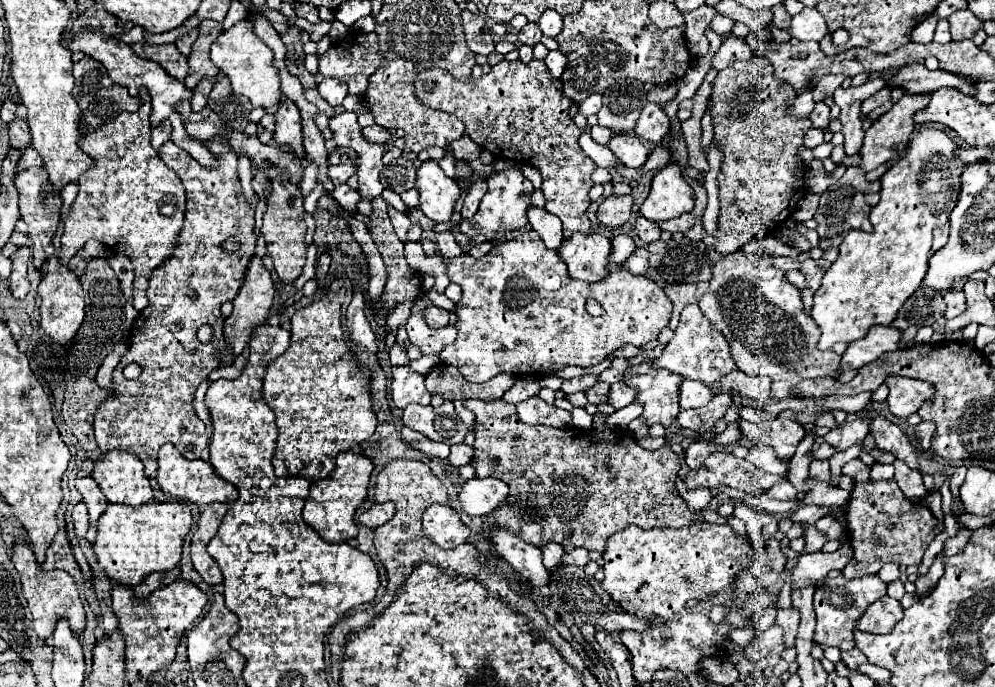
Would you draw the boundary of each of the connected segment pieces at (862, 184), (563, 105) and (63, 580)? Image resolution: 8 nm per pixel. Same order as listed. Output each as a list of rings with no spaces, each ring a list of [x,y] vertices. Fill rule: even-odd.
[[[849,167],[849,169],[845,171],[845,175],[843,175],[837,183],[839,183],[839,185],[851,183],[851,185],[857,187],[857,191],[861,191],[861,193],[877,193],[877,191],[879,191],[879,181],[867,183],[867,181],[865,181],[865,175],[863,175],[861,169],[857,169],[857,167]]]
[[[501,61],[481,79],[455,79],[445,69],[427,69],[419,73],[415,93],[425,105],[455,113],[463,121],[465,133],[481,149],[491,151],[495,159],[537,167],[543,177],[541,191],[545,195],[545,209],[563,221],[565,239],[575,231],[591,233],[587,207],[591,201],[589,189],[593,185],[591,171],[595,163],[577,143],[581,129],[569,117],[571,101],[563,97],[561,81],[545,69],[545,61]],[[427,81],[435,81],[435,85],[425,89]]]
[[[17,541],[15,549],[13,549],[13,565],[15,569],[19,571],[19,577],[21,577],[21,585],[23,585],[23,595],[29,603],[29,611],[33,613],[33,629],[37,631],[39,639],[47,641],[53,631],[55,631],[55,625],[59,623],[59,619],[67,619],[69,621],[69,627],[75,635],[81,635],[85,631],[85,611],[83,611],[83,605],[81,605],[81,599],[79,599],[79,593],[77,593],[77,585],[73,581],[73,577],[65,571],[43,571],[37,561],[33,561],[33,555],[31,547],[25,543],[25,541]]]

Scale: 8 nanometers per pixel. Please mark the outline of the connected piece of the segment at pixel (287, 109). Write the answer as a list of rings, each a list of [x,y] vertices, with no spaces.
[[[281,101],[279,111],[275,113],[275,133],[273,139],[275,143],[281,145],[289,145],[291,153],[305,161],[305,149],[303,149],[303,135],[301,135],[301,117],[299,117],[299,109],[297,105],[293,105],[291,101]]]

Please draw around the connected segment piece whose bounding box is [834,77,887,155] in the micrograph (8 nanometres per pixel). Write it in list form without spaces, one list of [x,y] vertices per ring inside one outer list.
[[[883,77],[869,79],[867,83],[859,87],[844,89],[838,87],[834,92],[834,102],[840,108],[839,121],[843,125],[843,135],[845,135],[845,153],[855,155],[859,153],[863,145],[863,129],[861,129],[861,103],[883,89],[887,81]]]

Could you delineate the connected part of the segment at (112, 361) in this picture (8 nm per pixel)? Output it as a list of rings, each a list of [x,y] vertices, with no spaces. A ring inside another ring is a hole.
[[[119,343],[115,345],[115,349],[105,357],[105,361],[101,363],[99,367],[99,373],[97,373],[97,385],[103,387],[103,389],[111,389],[113,387],[113,371],[121,359],[121,355],[125,353],[125,345]]]

